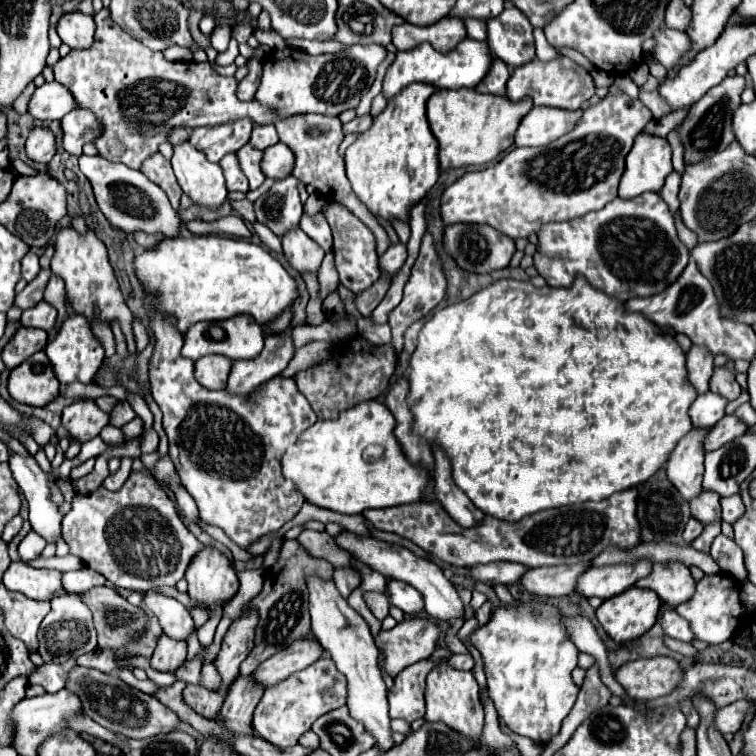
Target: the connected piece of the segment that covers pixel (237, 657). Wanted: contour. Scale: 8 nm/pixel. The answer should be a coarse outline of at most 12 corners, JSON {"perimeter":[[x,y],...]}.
{"perimeter":[[254,612],[228,628],[214,666],[226,696],[240,664],[252,650]]}

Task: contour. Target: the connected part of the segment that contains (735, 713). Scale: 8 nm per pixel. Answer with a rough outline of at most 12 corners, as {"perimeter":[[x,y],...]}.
{"perimeter":[[738,700],[716,710],[714,728],[720,734],[736,734],[750,702]]}

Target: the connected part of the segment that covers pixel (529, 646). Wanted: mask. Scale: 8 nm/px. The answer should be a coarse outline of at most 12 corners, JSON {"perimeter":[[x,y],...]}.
{"perimeter":[[552,604],[498,608],[472,636],[520,736],[560,732],[578,648]]}

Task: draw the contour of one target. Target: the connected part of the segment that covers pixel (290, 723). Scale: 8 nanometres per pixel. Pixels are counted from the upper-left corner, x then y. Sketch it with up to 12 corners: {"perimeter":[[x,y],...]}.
{"perimeter":[[330,658],[264,690],[252,728],[292,748],[314,720],[344,706]]}

